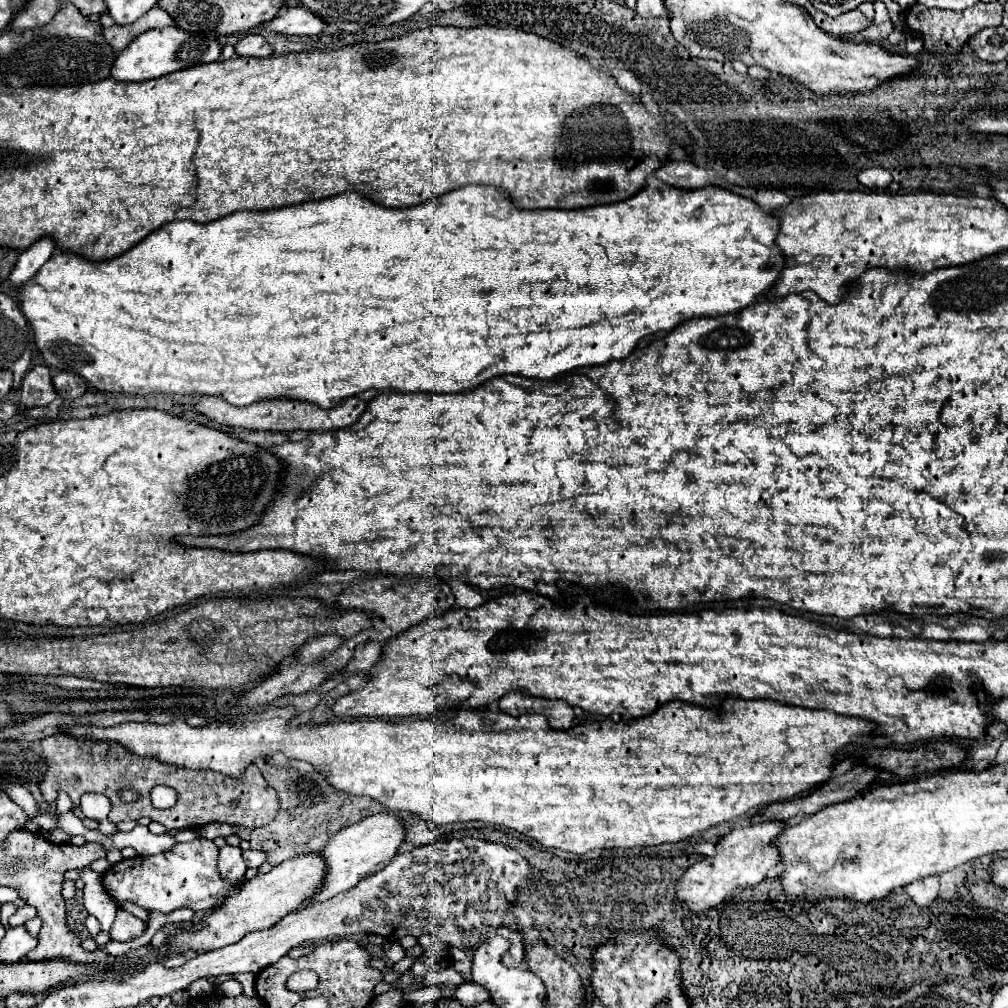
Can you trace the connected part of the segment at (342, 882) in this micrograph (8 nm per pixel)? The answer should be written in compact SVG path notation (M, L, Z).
M388 812L372 814L372 816L364 818L362 822L340 830L336 836L332 836L332 840L322 850L322 856L328 864L328 876L326 876L324 888L310 902L314 904L314 902L322 902L326 898L332 898L338 892L350 890L352 886L356 886L366 876L372 876L372 874L380 872L398 854L404 838L406 838L406 826L392 812L390 814Z

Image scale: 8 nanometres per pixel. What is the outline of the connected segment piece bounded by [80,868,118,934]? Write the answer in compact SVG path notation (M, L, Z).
M92 868L80 870L80 878L86 882L86 886L84 886L84 908L88 910L88 914L98 918L98 922L102 924L102 932L110 934L118 904L114 902L114 898L104 888L100 888L98 874Z

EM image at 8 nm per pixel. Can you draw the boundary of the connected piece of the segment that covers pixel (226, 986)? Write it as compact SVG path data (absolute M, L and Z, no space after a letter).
M226 978L224 982L218 984L218 992L226 994L226 996L238 996L238 994L242 994L242 986L234 978Z

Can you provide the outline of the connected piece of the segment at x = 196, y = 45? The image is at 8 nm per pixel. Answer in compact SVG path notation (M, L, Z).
M158 28L158 30L148 30L140 34L126 50L120 52L116 58L116 64L112 66L112 78L122 80L122 82L142 82L142 80L152 80L160 78L164 74L184 70L190 66L198 64L208 64L220 60L222 48L214 36L204 36L204 34L190 34L180 28Z

